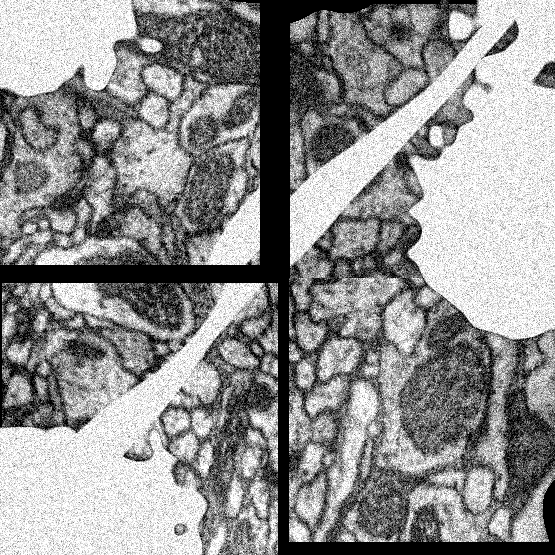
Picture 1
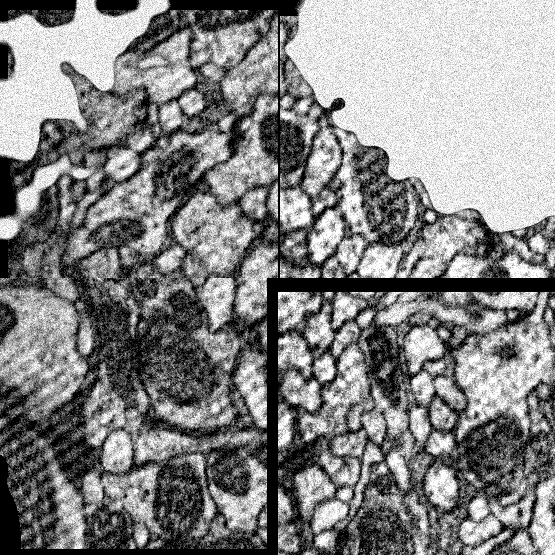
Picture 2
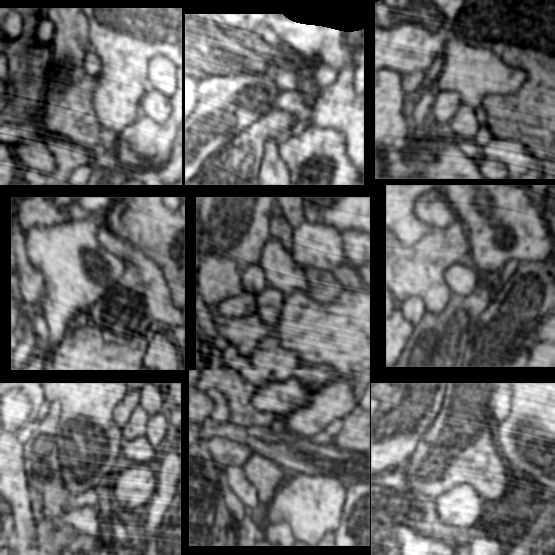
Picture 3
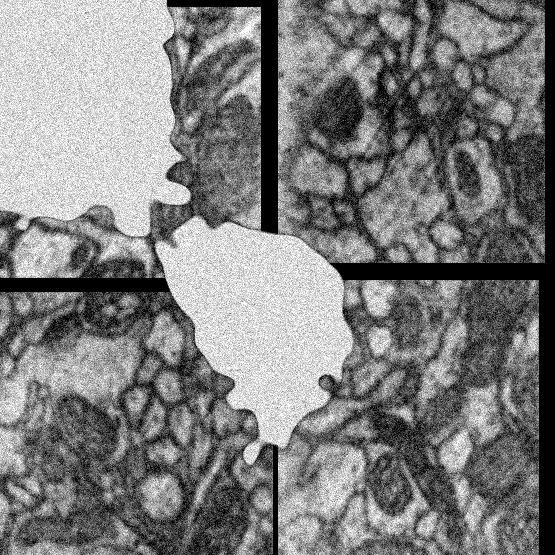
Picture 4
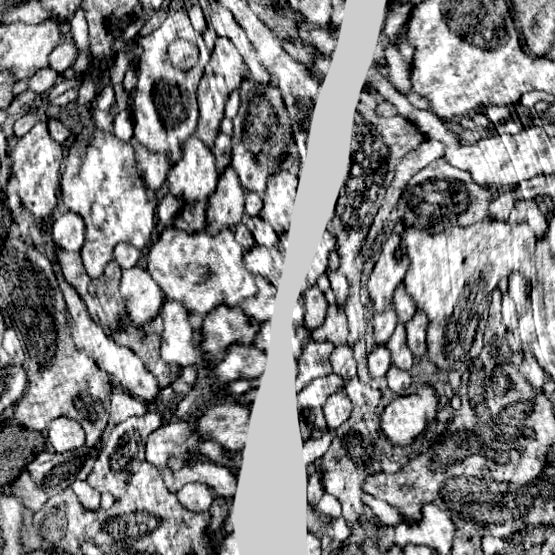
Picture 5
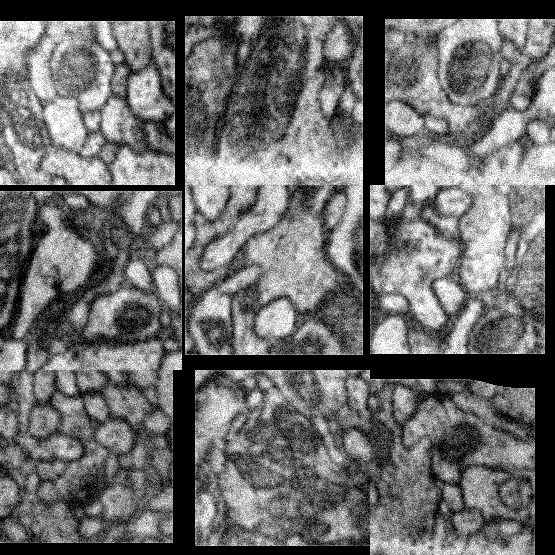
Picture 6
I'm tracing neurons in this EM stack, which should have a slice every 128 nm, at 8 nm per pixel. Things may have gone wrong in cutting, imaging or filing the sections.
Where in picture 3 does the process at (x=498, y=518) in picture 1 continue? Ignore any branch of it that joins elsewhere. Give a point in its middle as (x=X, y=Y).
(x=486, y=551)

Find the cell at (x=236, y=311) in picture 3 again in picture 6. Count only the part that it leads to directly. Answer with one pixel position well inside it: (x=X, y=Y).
(x=94, y=144)

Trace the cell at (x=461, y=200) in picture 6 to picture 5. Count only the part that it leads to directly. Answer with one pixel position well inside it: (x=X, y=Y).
(x=57, y=131)

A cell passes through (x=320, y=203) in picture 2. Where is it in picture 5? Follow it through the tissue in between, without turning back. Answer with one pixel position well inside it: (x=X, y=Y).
(x=221, y=149)

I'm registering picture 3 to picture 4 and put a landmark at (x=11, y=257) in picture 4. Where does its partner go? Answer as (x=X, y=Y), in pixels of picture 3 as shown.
(x=18, y=255)

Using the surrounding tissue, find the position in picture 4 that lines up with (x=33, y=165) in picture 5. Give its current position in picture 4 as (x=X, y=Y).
(x=473, y=172)

